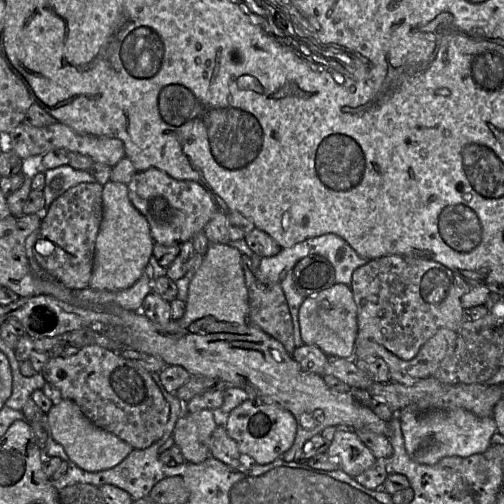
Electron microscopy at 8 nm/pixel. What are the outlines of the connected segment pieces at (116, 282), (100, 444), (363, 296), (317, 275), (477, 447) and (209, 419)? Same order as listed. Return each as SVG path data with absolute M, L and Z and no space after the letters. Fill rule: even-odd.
M108 181L102 192L103 216L96 238L89 288L120 291L131 287L147 268L154 240L147 219L133 206L127 184Z
M62 399L60 403L53 404L47 418L54 440L63 446L72 462L88 472L113 468L134 450L116 435L95 426L72 400Z
M388 255L370 259L354 270L349 285L357 307L356 344L363 340L374 341L402 360L412 359L421 346L440 328L455 332L466 318L461 297L470 289L470 284L443 264L405 255Z
M308 255L297 262L292 272L296 291L308 297L333 286L335 271L329 260L321 255Z
M411 409L395 413L400 420L405 449L414 461L433 465L444 457L468 457L483 454L491 446L491 437L497 432L492 417L478 417L464 409L435 410L418 414Z
M209 409L178 418L172 436L186 462L199 464L211 456L210 440L216 427L214 412Z

